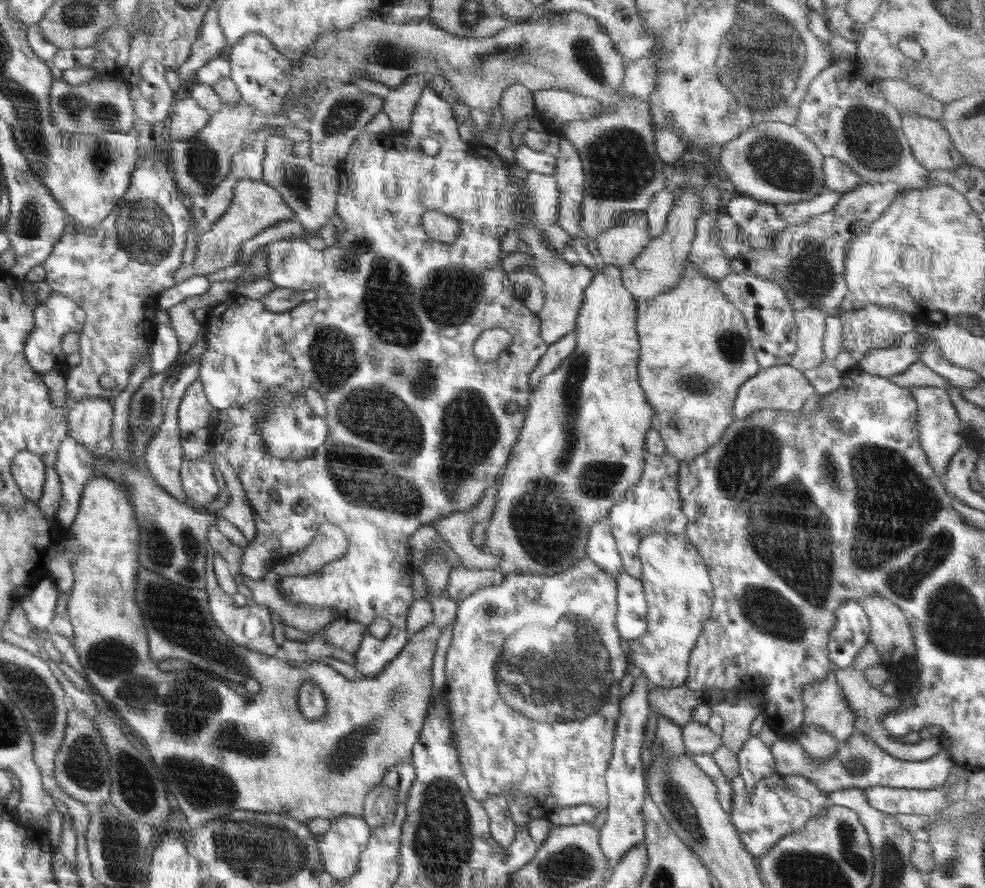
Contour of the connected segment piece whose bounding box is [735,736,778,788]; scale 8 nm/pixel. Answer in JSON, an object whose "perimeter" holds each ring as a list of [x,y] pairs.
{"perimeter":[[[757,736],[750,737],[742,748],[735,753],[740,765],[740,776],[745,782],[747,788],[752,788],[755,782],[767,777],[775,775],[775,760],[768,746],[759,742]]]}

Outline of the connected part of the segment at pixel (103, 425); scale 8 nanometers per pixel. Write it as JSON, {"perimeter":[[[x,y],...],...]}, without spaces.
{"perimeter":[[[105,397],[76,401],[66,416],[67,438],[82,444],[97,459],[102,459],[113,448],[112,418],[113,404]]]}

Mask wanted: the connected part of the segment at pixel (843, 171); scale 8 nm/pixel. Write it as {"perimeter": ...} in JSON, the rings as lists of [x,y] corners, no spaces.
{"perimeter":[[[834,157],[823,158],[822,172],[828,190],[846,193],[864,182],[845,162]]]}

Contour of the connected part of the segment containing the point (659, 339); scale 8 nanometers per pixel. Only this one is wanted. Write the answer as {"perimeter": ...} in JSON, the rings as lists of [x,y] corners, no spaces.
{"perimeter":[[[688,258],[683,268],[681,279],[670,290],[657,294],[646,305],[647,310],[638,315],[636,325],[637,335],[639,336],[637,366],[639,385],[644,391],[650,406],[655,410],[655,424],[658,426],[659,434],[667,454],[674,456],[679,463],[690,463],[694,458],[700,456],[700,454],[704,454],[710,446],[714,446],[716,442],[720,442],[722,434],[726,432],[726,428],[734,421],[733,404],[740,386],[755,374],[758,374],[761,366],[758,364],[755,350],[750,342],[751,338],[745,316],[728,300],[728,297],[721,290],[718,290],[714,279],[702,274],[692,263],[688,263]]]}

